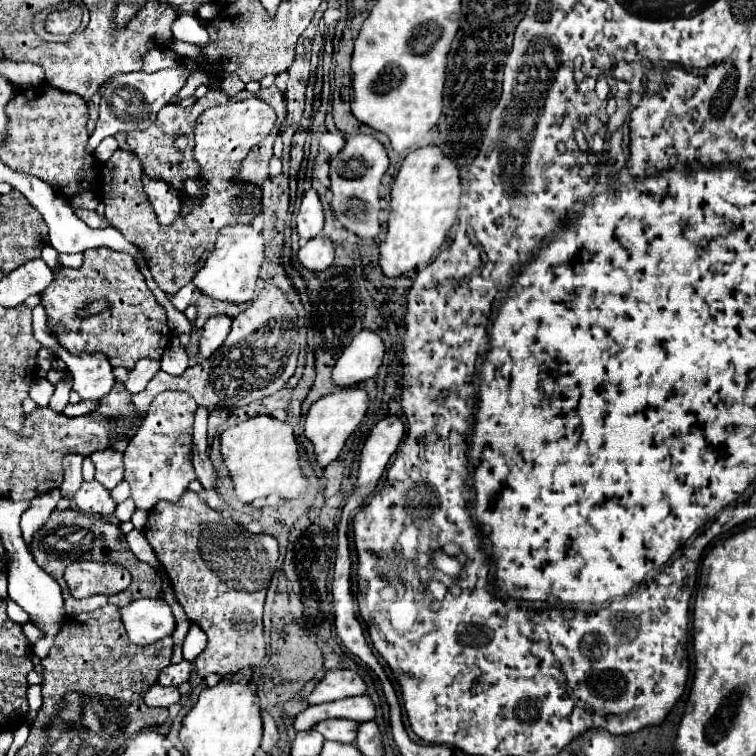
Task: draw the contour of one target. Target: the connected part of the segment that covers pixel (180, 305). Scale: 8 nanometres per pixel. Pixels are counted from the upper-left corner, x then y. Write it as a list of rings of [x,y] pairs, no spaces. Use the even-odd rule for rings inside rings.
[[[189,282],[187,286],[183,286],[175,296],[171,296],[171,302],[173,302],[173,306],[177,308],[177,310],[185,310],[189,304],[191,304],[191,294],[193,294],[193,290],[195,290],[195,286]]]

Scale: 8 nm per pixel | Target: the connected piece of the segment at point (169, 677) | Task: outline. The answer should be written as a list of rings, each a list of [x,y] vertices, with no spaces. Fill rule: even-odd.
[[[183,660],[179,664],[169,664],[167,668],[161,670],[157,682],[161,686],[179,686],[179,684],[183,684],[183,682],[189,680],[191,670],[193,670],[193,664],[187,662],[187,660]]]

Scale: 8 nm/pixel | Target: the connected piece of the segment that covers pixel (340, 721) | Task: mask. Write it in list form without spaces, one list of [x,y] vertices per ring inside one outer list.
[[[331,718],[331,720],[319,722],[315,730],[319,730],[325,736],[325,740],[353,744],[357,738],[357,726],[359,722],[349,722],[345,718]]]

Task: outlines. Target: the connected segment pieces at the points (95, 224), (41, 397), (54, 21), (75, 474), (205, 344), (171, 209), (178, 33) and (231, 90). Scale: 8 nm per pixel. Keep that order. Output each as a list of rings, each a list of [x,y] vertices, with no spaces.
[[[83,210],[81,214],[77,214],[87,226],[91,226],[91,228],[107,228],[109,224],[105,222],[105,220],[101,220],[99,216],[97,216],[97,212],[93,212],[93,210]]]
[[[35,378],[31,384],[31,398],[37,402],[39,408],[45,408],[49,404],[49,398],[53,394],[53,384],[49,384],[45,378]]]
[[[71,6],[63,12],[53,12],[47,18],[47,30],[53,34],[73,34],[81,24],[81,8]]]
[[[67,454],[63,460],[65,466],[65,480],[61,484],[61,496],[65,498],[73,498],[73,494],[81,488],[81,462],[83,456],[79,454]]]
[[[217,314],[213,318],[209,318],[203,326],[203,338],[199,342],[199,354],[203,358],[209,358],[227,338],[231,330],[231,318],[225,314]]]
[[[143,174],[143,186],[145,186],[149,202],[157,214],[159,224],[163,224],[163,226],[173,224],[181,210],[181,202],[179,202],[177,194],[165,182],[149,178],[147,174]]]
[[[181,14],[173,22],[173,36],[177,40],[183,40],[183,42],[189,42],[189,44],[197,44],[197,46],[203,46],[203,44],[211,42],[207,30],[199,26],[197,16],[189,16],[189,14]]]
[[[229,74],[227,78],[223,78],[223,82],[221,82],[221,88],[227,92],[227,94],[231,94],[231,96],[235,96],[237,92],[241,92],[243,88],[245,88],[245,82],[241,82],[239,78],[237,78],[237,74]]]

